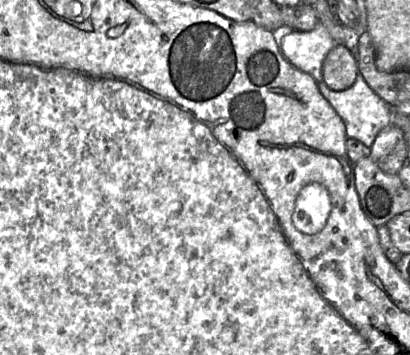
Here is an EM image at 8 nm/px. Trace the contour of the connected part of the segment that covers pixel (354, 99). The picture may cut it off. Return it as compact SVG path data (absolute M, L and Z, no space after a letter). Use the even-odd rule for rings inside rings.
M358 74L355 82L346 90L334 91L324 82L319 83L321 95L330 103L346 127L346 134L370 148L381 130L392 124L393 108L382 100Z

